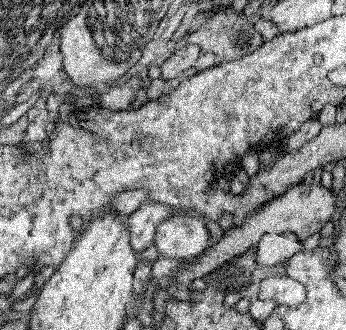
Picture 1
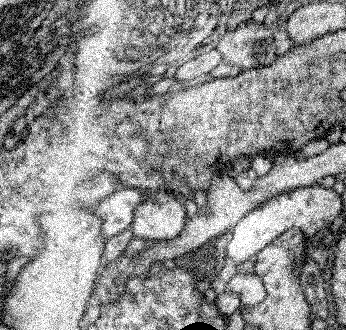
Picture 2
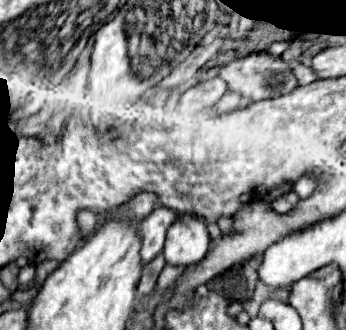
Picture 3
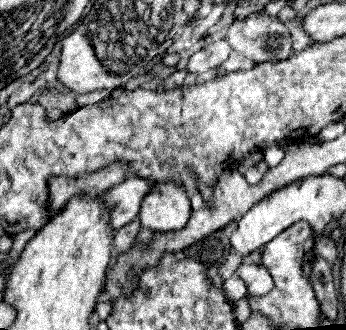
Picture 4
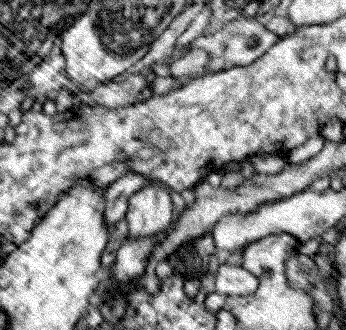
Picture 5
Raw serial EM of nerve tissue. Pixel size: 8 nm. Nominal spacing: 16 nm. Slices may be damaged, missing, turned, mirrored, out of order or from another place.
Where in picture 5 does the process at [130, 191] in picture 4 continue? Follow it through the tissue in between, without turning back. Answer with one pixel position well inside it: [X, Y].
[119, 192]

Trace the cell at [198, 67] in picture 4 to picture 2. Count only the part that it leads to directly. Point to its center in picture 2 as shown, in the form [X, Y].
[206, 63]

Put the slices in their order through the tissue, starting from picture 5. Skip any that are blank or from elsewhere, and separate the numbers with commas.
5, 1, 3, 2, 4

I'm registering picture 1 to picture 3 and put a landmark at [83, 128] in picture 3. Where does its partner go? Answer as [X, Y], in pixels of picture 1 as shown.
[74, 130]

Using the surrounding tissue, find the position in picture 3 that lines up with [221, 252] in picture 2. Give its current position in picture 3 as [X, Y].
[251, 274]

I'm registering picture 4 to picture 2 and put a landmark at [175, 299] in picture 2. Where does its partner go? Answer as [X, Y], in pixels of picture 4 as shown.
[188, 288]

